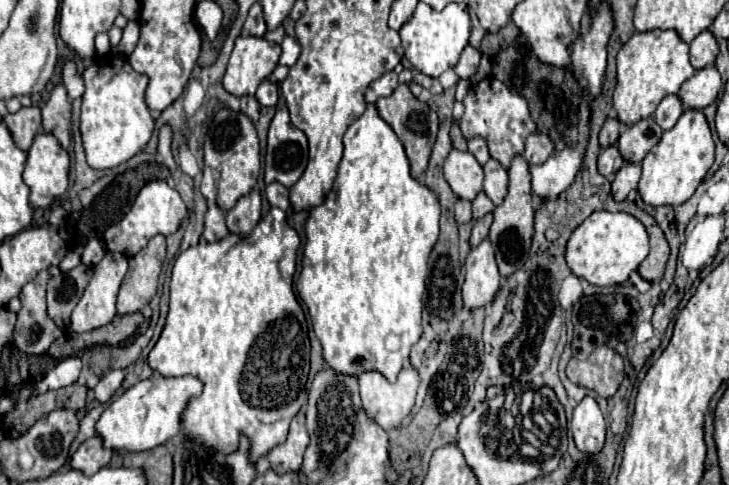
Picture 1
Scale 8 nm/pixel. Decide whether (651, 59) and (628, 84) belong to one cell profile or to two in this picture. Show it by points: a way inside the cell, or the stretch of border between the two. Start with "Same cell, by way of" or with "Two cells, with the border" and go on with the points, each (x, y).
Same cell, by way of (636, 71), (631, 86)

